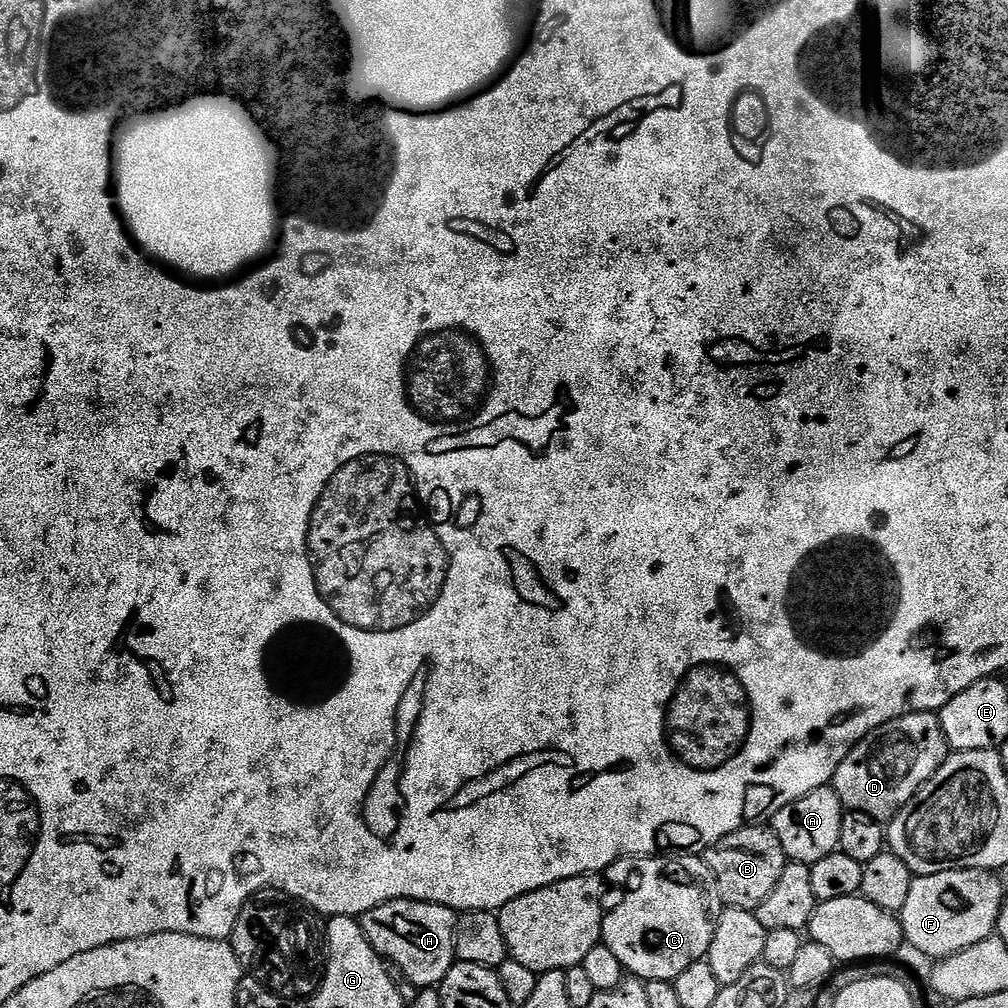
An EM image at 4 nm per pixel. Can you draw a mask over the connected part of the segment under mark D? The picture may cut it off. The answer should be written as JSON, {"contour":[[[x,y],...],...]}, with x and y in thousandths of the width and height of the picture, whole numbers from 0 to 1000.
{"contour":[[[898,705],[896,710],[871,720],[845,741],[831,760],[827,781],[838,803],[881,815],[927,772],[941,749],[930,707]]]}

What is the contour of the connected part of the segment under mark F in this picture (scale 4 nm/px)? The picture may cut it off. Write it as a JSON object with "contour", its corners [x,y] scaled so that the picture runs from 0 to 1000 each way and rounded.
{"contour":[[[951,861],[935,867],[909,869],[899,890],[899,899],[891,906],[897,920],[897,932],[917,948],[932,954],[950,946],[988,924],[990,907],[998,895],[996,881],[987,864]]]}

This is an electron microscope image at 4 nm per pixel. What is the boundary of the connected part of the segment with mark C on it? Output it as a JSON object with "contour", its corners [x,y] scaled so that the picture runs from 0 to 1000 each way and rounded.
{"contour":[[[656,847],[646,851],[639,851],[634,854],[635,874],[620,887],[615,893],[615,898],[608,905],[604,904],[599,910],[599,917],[595,920],[598,939],[604,940],[613,949],[613,954],[617,954],[620,965],[634,970],[640,974],[644,972],[665,972],[673,970],[681,958],[688,958],[688,954],[699,951],[704,942],[704,935],[708,935],[708,923],[710,922],[710,911],[716,904],[716,894],[714,886],[708,883],[705,865],[702,864],[701,857],[690,847]]]}

